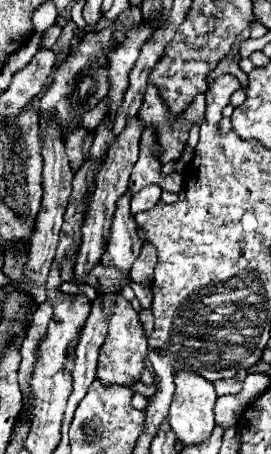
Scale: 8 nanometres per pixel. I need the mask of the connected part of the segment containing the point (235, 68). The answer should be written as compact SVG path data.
M250 26L243 30L241 34L239 34L229 54L219 62L219 64L213 71L210 72L210 74L208 75L209 84L211 84L220 75L229 73L237 76L244 90L247 88L249 84L248 76L239 67L239 45L241 42L247 40L248 38L250 38Z

